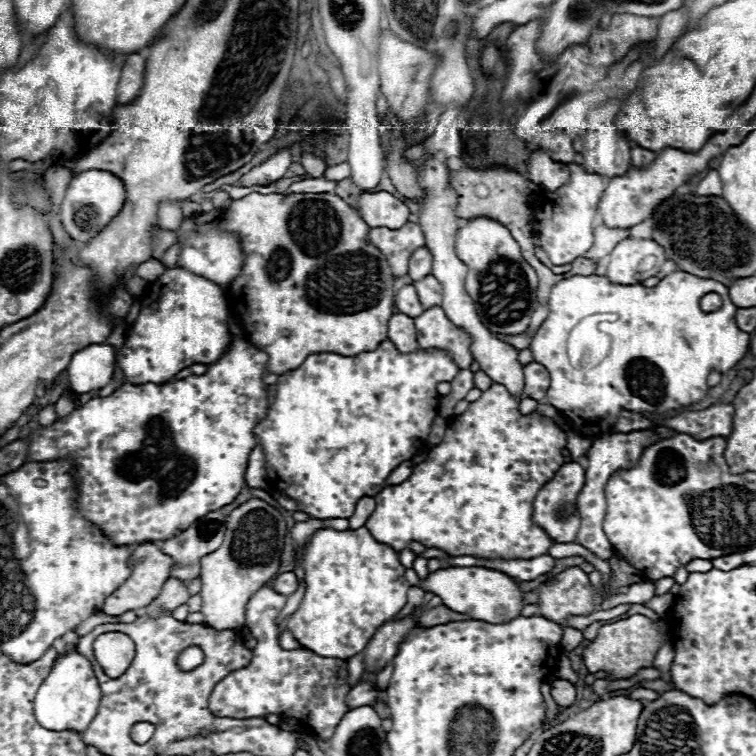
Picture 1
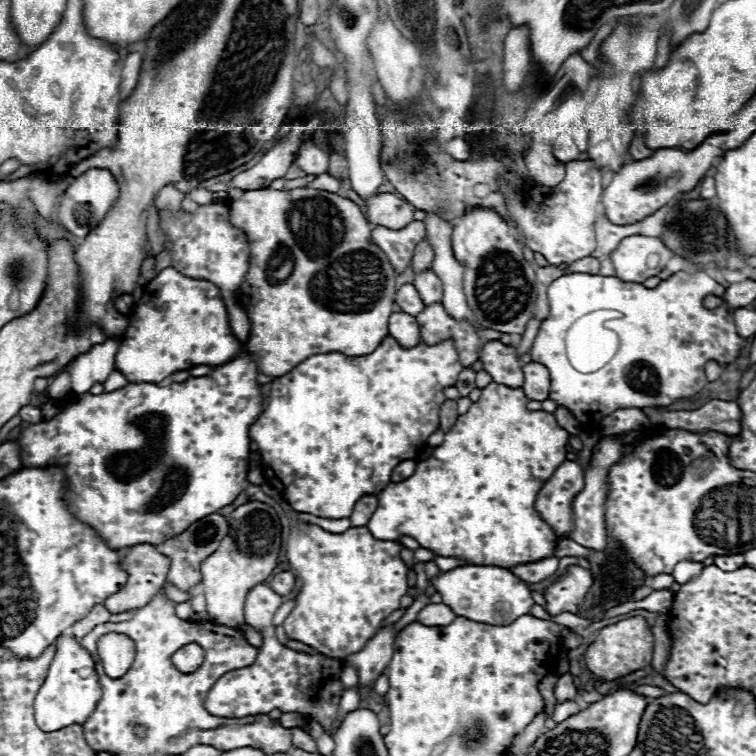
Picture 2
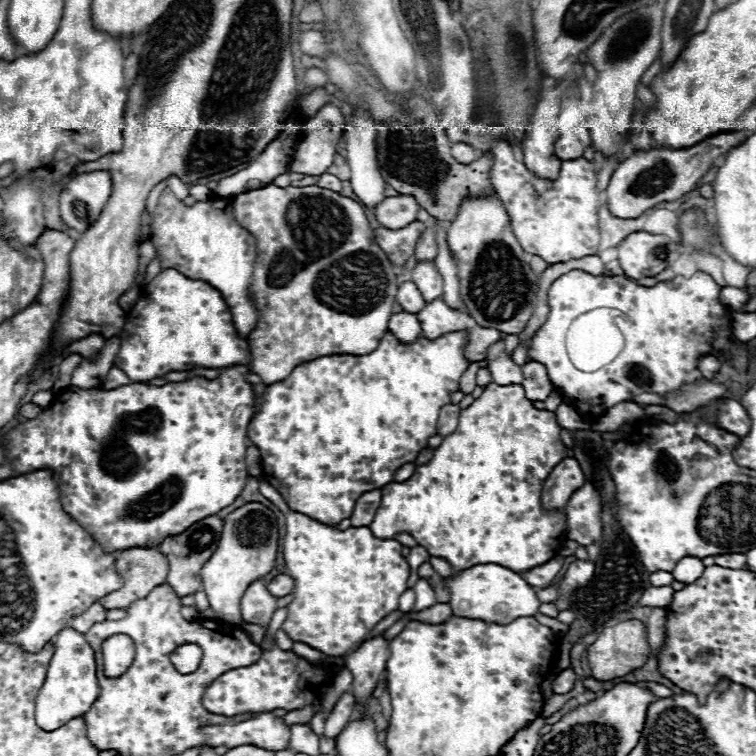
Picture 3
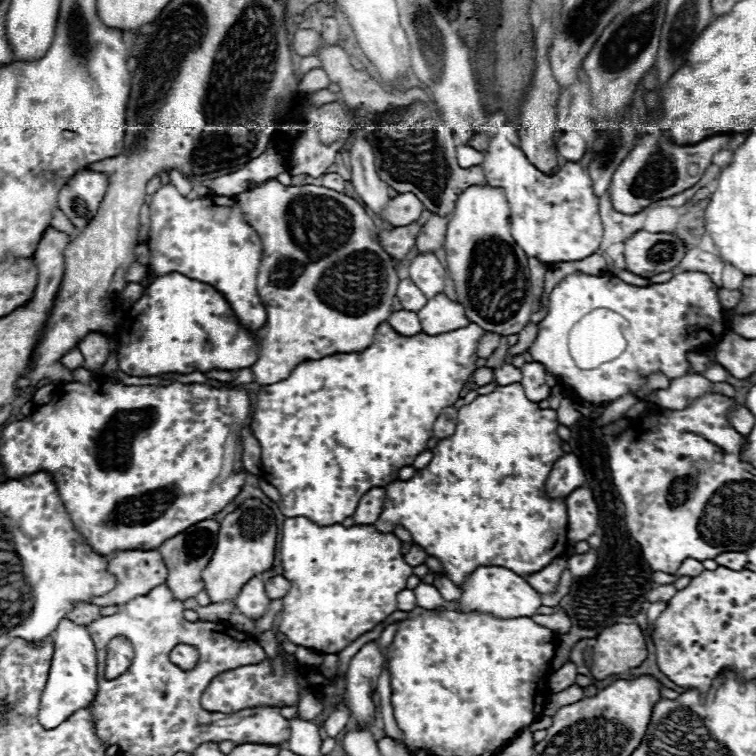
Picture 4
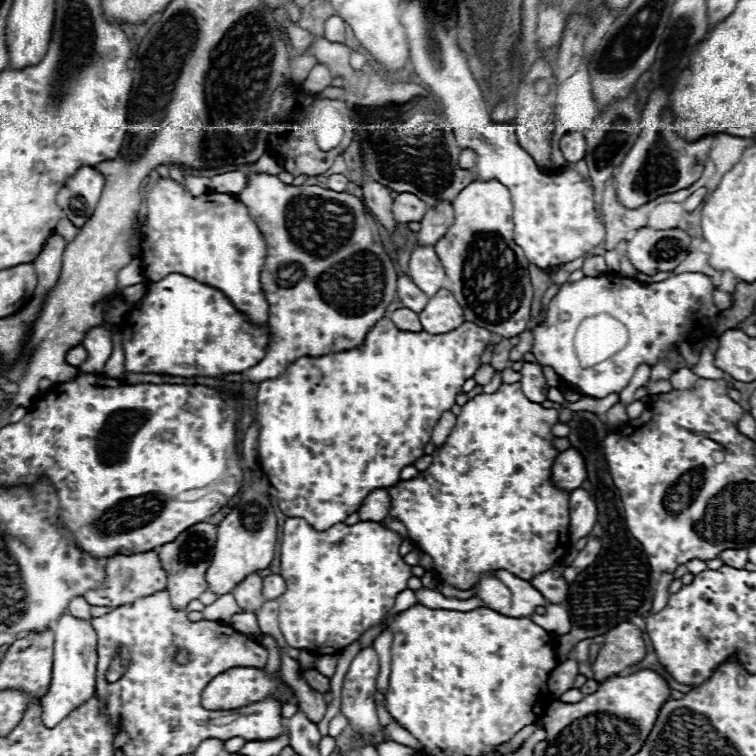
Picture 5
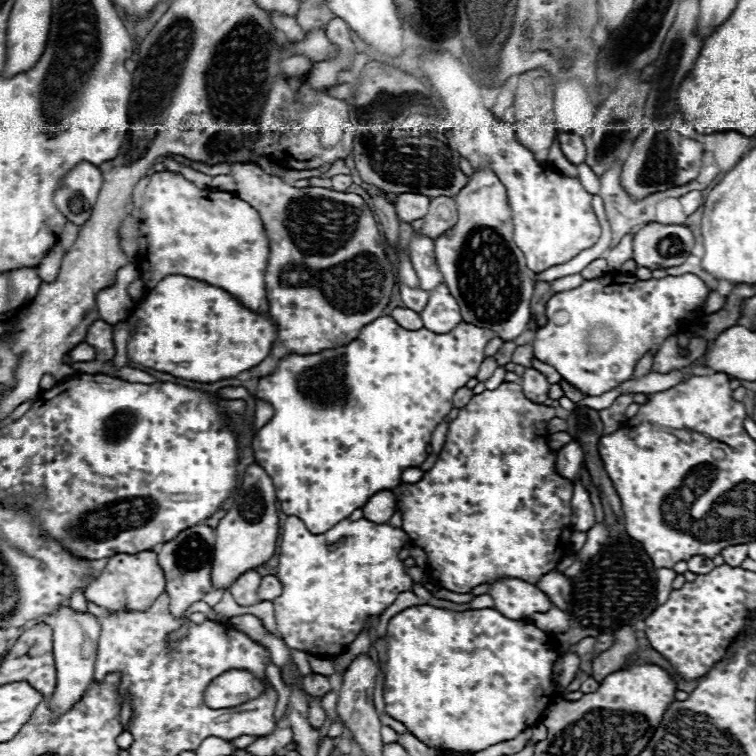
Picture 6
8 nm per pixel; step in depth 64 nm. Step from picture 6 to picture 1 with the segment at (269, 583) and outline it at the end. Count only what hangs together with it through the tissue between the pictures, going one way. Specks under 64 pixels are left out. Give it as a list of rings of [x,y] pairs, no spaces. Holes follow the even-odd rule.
[[[284,572],[284,574],[278,574],[276,576],[276,580],[274,580],[274,586],[272,586],[276,592],[280,592],[280,594],[292,594],[292,592],[296,592],[296,588],[298,588],[298,578],[296,578],[296,574],[294,572]]]

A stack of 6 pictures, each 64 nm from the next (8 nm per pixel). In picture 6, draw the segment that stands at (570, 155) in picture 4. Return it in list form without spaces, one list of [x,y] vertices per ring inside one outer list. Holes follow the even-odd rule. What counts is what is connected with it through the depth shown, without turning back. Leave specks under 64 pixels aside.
[[[560,132],[558,140],[560,140],[560,148],[562,148],[564,156],[566,156],[572,164],[584,162],[584,158],[586,158],[586,146],[584,146],[582,136],[570,134],[570,132]]]

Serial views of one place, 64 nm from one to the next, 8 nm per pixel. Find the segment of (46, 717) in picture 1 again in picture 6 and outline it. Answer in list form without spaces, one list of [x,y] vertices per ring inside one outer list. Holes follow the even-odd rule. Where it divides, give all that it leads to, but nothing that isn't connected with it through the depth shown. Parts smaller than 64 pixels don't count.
[[[60,606],[54,614],[54,660],[56,660],[56,690],[50,698],[52,718],[62,716],[70,710],[80,698],[88,692],[94,682],[94,664],[96,664],[96,648],[98,648],[100,624],[92,614],[80,614],[70,610],[68,606]]]

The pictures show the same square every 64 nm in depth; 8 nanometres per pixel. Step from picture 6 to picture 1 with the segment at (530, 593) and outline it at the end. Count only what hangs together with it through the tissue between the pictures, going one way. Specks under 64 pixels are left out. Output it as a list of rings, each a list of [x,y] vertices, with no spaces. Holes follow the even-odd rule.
[[[442,568],[432,574],[428,574],[422,582],[420,588],[424,592],[432,592],[442,598],[444,606],[458,614],[468,614],[476,620],[500,624],[516,618],[522,610],[522,590],[516,586],[514,578],[506,576],[504,572],[490,570],[490,568]]]

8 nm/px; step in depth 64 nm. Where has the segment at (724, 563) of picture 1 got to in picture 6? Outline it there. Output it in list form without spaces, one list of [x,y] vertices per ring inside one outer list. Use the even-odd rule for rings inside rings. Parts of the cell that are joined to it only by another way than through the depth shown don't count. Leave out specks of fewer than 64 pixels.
[[[738,544],[738,546],[728,546],[720,552],[724,556],[724,562],[728,566],[740,566],[746,558],[748,558],[748,548],[746,544]]]

